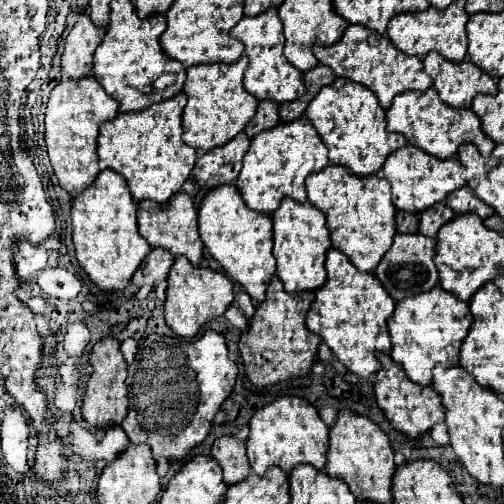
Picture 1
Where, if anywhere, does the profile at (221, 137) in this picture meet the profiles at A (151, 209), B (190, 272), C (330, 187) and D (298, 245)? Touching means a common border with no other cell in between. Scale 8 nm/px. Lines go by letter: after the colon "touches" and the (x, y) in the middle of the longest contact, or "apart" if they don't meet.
A: apart
B: apart
C: apart
D: apart

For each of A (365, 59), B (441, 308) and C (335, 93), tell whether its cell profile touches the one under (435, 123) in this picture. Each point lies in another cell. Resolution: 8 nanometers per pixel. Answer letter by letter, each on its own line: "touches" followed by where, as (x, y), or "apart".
A: touches (406, 91)
B: apart
C: touches (392, 131)

